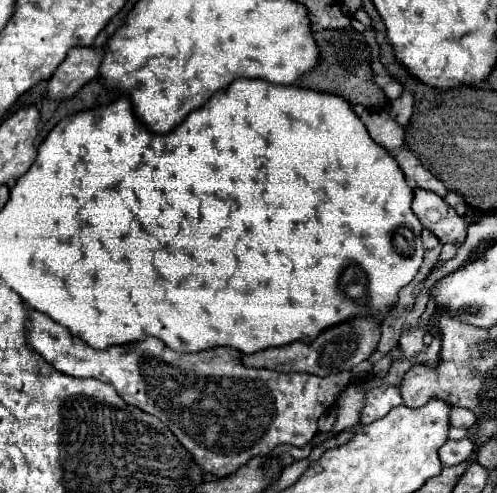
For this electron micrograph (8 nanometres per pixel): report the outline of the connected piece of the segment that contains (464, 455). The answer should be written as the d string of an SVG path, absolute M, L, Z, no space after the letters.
M449 439L439 451L439 459L443 465L459 465L469 461L473 453L475 453L475 443L471 439L461 439L461 441Z

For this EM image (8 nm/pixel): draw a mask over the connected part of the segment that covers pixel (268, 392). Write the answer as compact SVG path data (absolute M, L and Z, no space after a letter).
M27 307L27 321L29 323L25 325L25 331L29 345L35 351L39 351L57 371L73 377L95 377L103 383L113 385L115 391L125 399L125 403L159 417L181 441L181 445L191 453L193 461L203 471L217 477L233 473L237 467L245 465L255 455L271 453L277 445L307 445L317 433L317 419L321 417L321 413L325 413L333 405L339 391L343 391L351 383L349 373L317 377L299 371L281 373L263 367L247 367L241 361L243 353L233 347L215 347L209 351L185 355L169 349L155 337L147 337L145 341L137 343L95 349L87 345L83 339L73 337L65 327L61 327L59 323L35 309Z

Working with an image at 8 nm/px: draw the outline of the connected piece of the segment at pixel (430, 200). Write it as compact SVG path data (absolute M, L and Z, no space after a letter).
M415 187L413 189L413 213L419 217L425 229L435 233L441 243L463 243L467 237L467 225L437 193Z

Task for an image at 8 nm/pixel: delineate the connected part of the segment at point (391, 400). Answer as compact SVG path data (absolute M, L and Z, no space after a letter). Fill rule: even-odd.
M391 385L373 387L367 393L367 405L363 407L361 423L369 425L369 423L385 417L393 407L397 407L401 403L403 403L403 399L399 395L399 387L391 387Z

